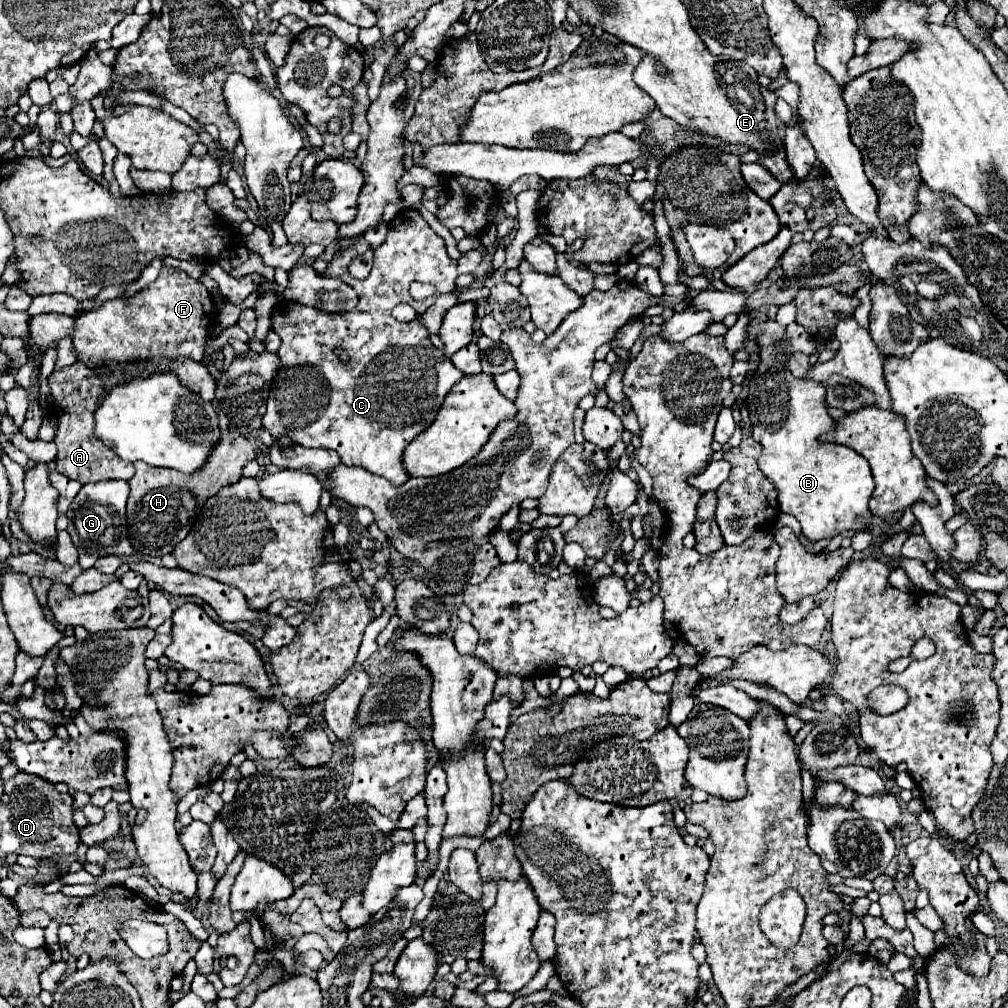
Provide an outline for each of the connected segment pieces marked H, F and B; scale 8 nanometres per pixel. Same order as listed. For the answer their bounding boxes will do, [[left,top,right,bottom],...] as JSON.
[[127,427,257,557],[71,267,217,369],[745,319,875,541]]

